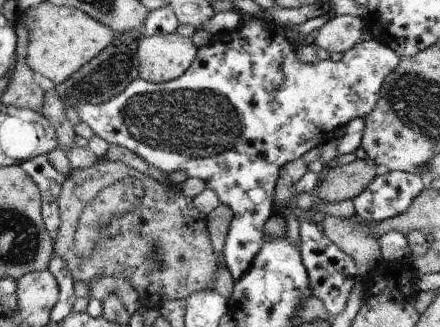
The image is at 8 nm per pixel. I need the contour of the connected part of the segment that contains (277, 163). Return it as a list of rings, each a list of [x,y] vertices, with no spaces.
[[[246,19],[246,38],[238,36],[238,46],[232,46],[230,42],[223,42],[222,39],[211,41],[209,45],[197,47],[197,57],[194,58],[193,64],[189,66],[184,74],[180,77],[165,83],[151,83],[140,78],[133,80],[118,97],[111,101],[99,105],[82,105],[75,110],[78,112],[82,121],[86,122],[96,134],[106,140],[109,144],[118,144],[128,148],[130,152],[141,156],[150,166],[162,170],[162,172],[171,173],[176,170],[182,170],[186,176],[190,178],[200,178],[204,180],[206,186],[210,190],[215,190],[220,202],[226,204],[232,209],[233,218],[229,226],[227,238],[224,246],[224,260],[227,269],[233,280],[238,280],[249,270],[250,265],[254,262],[258,252],[262,250],[265,240],[265,224],[275,213],[273,207],[273,196],[277,178],[280,169],[289,162],[304,156],[306,152],[310,152],[312,148],[321,147],[325,142],[336,138],[334,130],[338,126],[346,127],[348,122],[354,118],[365,117],[374,108],[378,102],[378,97],[384,82],[384,79],[394,70],[400,62],[399,56],[389,46],[386,46],[377,38],[372,40],[362,40],[354,45],[352,49],[344,53],[342,60],[333,62],[330,59],[319,61],[317,64],[302,63],[298,60],[294,48],[290,46],[290,42],[273,32],[271,22],[263,19]]]

